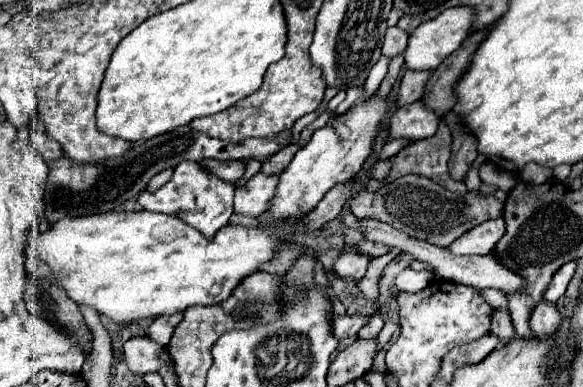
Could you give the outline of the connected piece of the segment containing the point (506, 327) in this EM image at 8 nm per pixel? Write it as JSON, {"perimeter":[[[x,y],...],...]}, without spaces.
{"perimeter":[[[493,310],[491,314],[491,334],[499,336],[503,342],[509,342],[515,336],[511,316],[507,310]]]}

